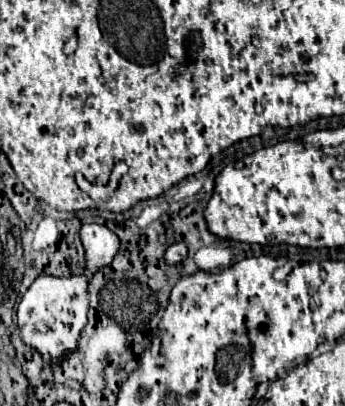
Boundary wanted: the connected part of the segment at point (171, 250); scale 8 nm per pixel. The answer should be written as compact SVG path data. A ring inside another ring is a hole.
M174 242L174 244L168 246L164 258L166 258L166 264L178 264L178 262L182 262L186 258L186 254L188 254L186 244L184 242Z

